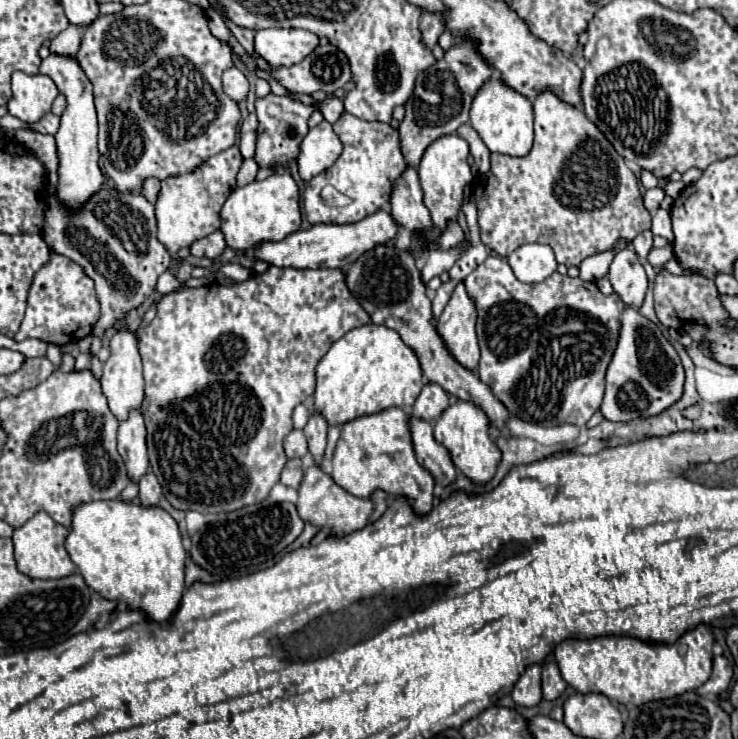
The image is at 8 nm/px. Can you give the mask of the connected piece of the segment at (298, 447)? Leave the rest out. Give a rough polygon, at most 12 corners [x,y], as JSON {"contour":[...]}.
{"contour":[[292,431],[284,439],[288,459],[304,457],[308,443],[302,431]]}

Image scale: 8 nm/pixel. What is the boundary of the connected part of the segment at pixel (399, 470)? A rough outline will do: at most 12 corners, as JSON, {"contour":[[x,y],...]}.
{"contour":[[408,413],[340,427],[332,479],[356,497],[406,495],[418,515],[434,477],[414,455]]}

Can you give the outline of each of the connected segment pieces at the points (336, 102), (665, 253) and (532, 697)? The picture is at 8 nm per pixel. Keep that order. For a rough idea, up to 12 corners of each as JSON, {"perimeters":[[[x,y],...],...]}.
{"perimeters":[[[340,99],[320,101],[320,113],[334,123],[344,113]],[[670,247],[652,249],[648,261],[654,269],[662,269],[674,257]],[[530,665],[512,689],[516,705],[542,699],[540,665]]]}

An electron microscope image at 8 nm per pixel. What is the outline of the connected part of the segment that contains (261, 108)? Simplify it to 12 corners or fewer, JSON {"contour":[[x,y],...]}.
{"contour":[[256,99],[260,167],[296,159],[316,105]]}

